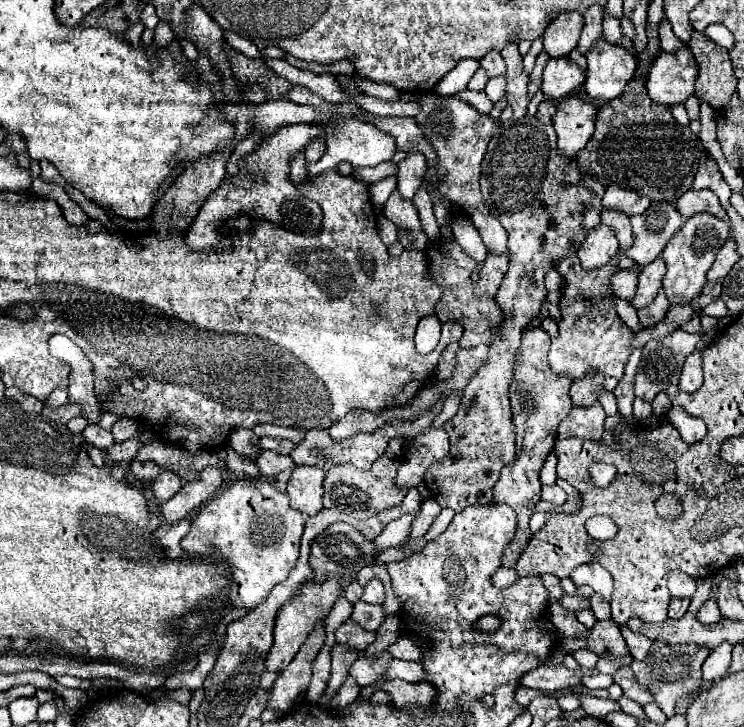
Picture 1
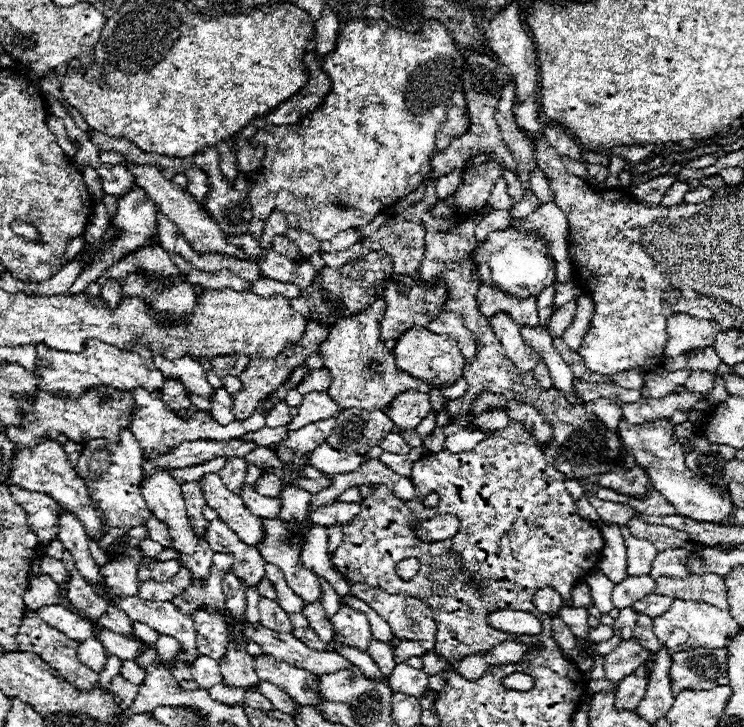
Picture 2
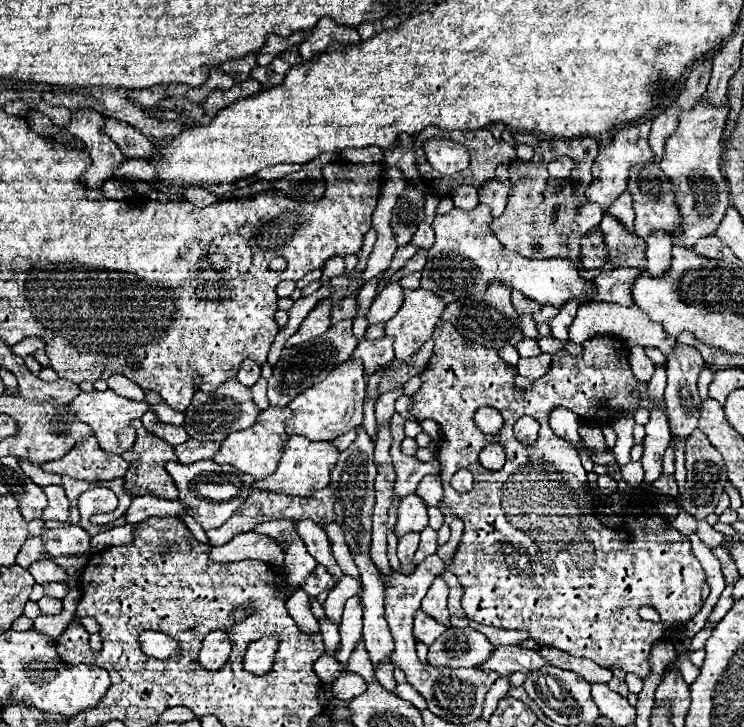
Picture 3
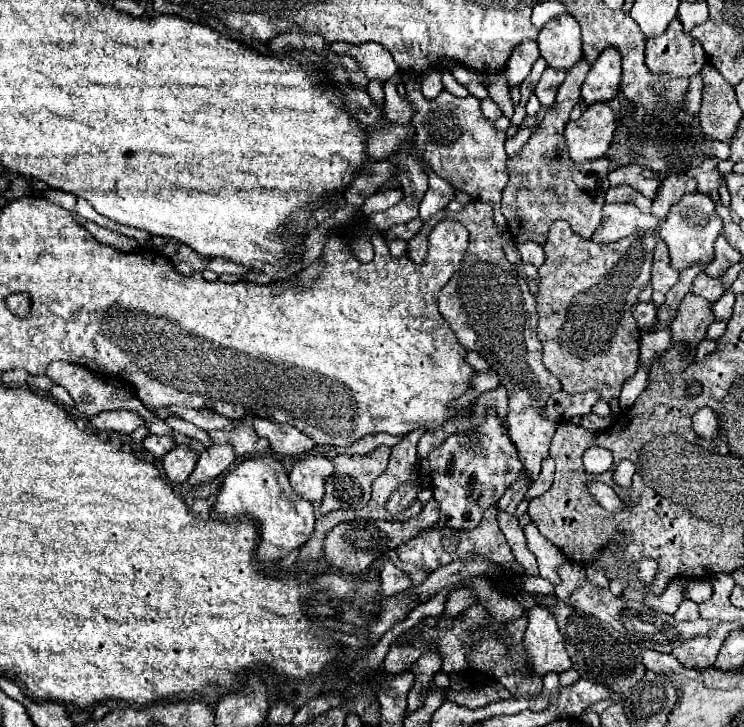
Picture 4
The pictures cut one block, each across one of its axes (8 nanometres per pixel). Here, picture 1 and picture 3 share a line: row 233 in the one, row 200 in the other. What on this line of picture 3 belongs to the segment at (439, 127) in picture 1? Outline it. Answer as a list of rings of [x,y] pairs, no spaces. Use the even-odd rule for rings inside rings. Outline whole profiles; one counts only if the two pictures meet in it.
[[[498,166],[496,168],[496,176],[492,180],[488,180],[480,192],[478,198],[480,202],[484,202],[486,206],[492,208],[492,216],[498,218],[504,212],[506,206],[506,198],[508,198],[508,190],[510,190],[510,182],[508,182],[508,168],[506,166]]]

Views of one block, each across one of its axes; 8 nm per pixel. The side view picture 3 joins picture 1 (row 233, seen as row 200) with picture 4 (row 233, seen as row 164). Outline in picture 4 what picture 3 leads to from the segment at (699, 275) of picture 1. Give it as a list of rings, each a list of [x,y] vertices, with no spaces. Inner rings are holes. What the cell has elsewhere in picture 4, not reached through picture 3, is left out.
[[[694,192],[684,196],[678,204],[670,208],[668,218],[660,226],[660,238],[668,244],[672,268],[686,270],[690,266],[706,266],[714,260],[714,240],[722,232],[722,218],[714,210],[714,202],[710,196]]]

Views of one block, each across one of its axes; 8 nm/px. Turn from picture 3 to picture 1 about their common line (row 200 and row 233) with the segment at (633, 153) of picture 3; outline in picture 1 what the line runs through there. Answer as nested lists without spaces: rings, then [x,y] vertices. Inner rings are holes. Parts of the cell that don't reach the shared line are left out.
[[[600,226],[598,230],[592,230],[586,236],[586,242],[582,242],[580,250],[576,252],[580,264],[584,270],[598,270],[606,266],[618,252],[618,240],[608,226]]]

